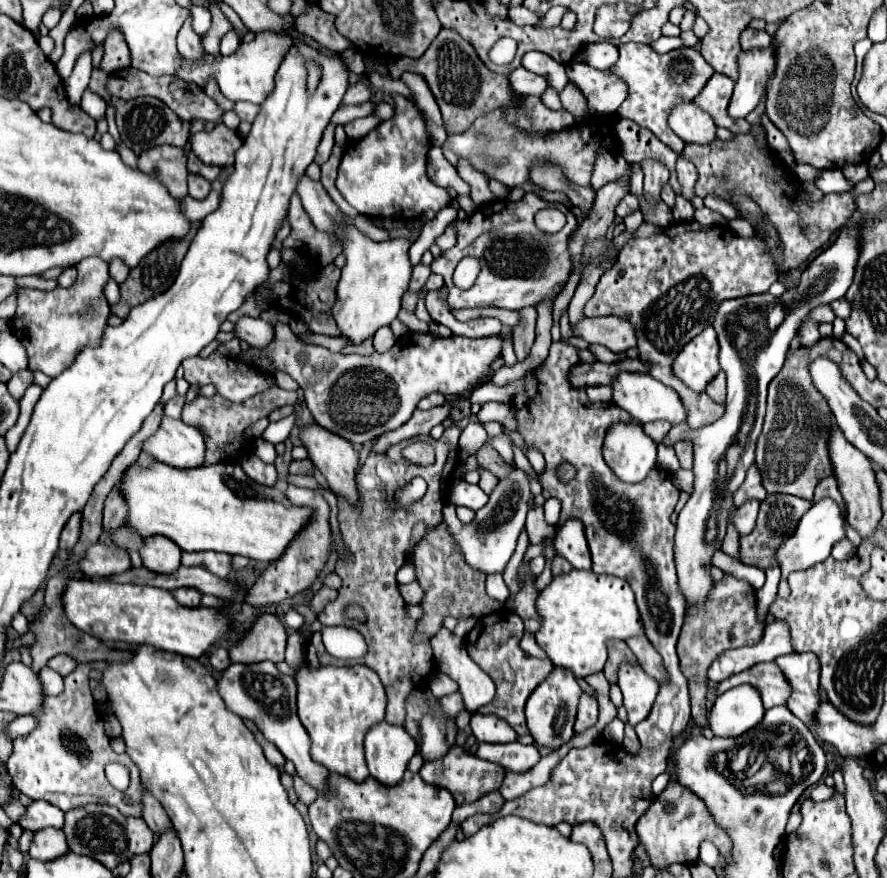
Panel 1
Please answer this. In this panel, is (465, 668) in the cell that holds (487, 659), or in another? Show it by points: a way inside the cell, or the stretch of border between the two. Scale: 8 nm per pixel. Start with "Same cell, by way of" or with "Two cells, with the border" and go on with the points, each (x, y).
Two cells, with the border (466, 639), (468, 655), (476, 662), (476, 665), (480, 666), (484, 673), (487, 673), (492, 678), (496, 686), (496, 696), (492, 700)

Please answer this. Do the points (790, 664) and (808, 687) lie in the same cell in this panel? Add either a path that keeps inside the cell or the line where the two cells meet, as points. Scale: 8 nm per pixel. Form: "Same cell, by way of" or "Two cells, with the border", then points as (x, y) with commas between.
Same cell, by way of (802, 677)

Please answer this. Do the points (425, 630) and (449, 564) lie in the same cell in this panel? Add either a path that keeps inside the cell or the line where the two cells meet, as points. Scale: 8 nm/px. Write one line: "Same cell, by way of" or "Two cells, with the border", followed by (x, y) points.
Same cell, by way of (448, 599)

